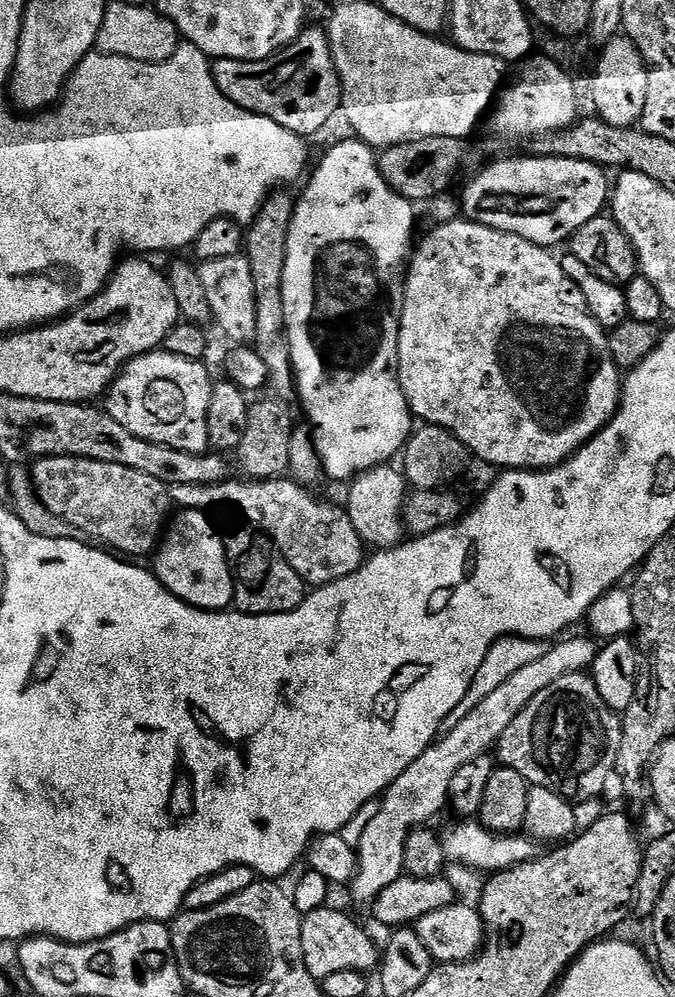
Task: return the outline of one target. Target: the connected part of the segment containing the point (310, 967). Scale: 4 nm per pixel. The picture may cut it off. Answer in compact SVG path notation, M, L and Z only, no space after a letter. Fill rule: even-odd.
M331 906L314 909L302 916L300 922L300 956L308 973L323 981L338 970L371 973L378 964L378 944L371 940L350 917Z

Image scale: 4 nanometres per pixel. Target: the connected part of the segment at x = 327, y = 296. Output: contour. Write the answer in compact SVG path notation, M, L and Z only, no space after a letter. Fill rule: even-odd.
M347 138L348 140L340 140L333 148L328 148L324 152L324 157L316 164L316 169L311 172L307 177L308 185L304 188L304 193L301 194L300 200L295 201L292 216L288 222L288 237L286 238L286 248L284 250L284 273L282 274L282 280L280 282L280 294L282 296L282 306L284 307L284 339L288 341L288 354L292 359L292 374L294 377L294 392L300 395L300 404L304 407L304 412L308 415L308 420L312 423L312 432L310 431L310 439L312 441L312 447L316 450L316 457L320 460L320 466L325 477L329 476L332 480L344 480L343 482L351 481L353 476L358 476L360 473L366 471L367 468L375 468L383 465L392 455L394 457L403 449L404 444L407 442L408 437L412 435L414 431L414 417L410 409L408 409L408 403L406 398L402 394L400 389L400 381L396 378L396 369L394 367L394 361L396 359L396 329L398 327L398 316L394 311L394 304L388 301L388 295L392 292L392 283L397 280L401 275L402 269L405 267L406 261L410 256L410 249L414 244L414 236L412 240L412 209L413 205L403 197L399 196L394 189L389 187L383 180L381 174L377 169L377 159L374 157L373 149L369 148L367 144L364 144L361 140L355 138Z

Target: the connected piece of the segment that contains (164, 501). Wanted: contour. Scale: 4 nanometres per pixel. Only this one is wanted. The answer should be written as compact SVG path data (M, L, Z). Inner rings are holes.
M46 456L39 461L38 467L40 473L36 472L34 476L36 495L50 514L58 514L62 522L70 522L70 526L82 530L89 541L113 553L140 558L136 556L144 556L148 551L149 555L153 551L166 524L164 515L170 509L168 488L158 482L158 478L150 478L150 474L141 474L139 470L130 470L130 466L114 466L110 462L94 462L90 458L73 456Z

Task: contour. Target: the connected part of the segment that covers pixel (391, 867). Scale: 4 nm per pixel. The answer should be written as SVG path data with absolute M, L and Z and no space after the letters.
M595 639L590 640L564 640L561 644L553 643L543 654L542 658L538 658L534 662L530 662L526 666L522 666L522 670L514 670L514 674L510 674L505 680L490 694L480 696L477 704L449 730L445 731L435 742L428 745L428 749L418 757L411 766L403 772L393 784L388 785L379 797L378 805L380 809L369 818L364 824L364 829L360 832L360 841L354 844L354 875L350 881L350 889L358 899L364 902L370 902L373 897L379 894L386 886L390 886L390 882L394 882L404 872L404 842L408 837L408 833L417 826L424 826L429 823L428 819L439 810L440 806L448 800L448 787L450 786L450 778L454 778L454 774L462 766L479 760L485 755L484 751L491 749L493 745L499 741L500 736L506 730L506 726L510 726L510 722L515 718L524 707L529 704L538 694L538 690L542 690L546 686L550 686L550 682L554 682L558 678L562 678L571 672L584 672L591 669L594 658L598 651L598 644Z

